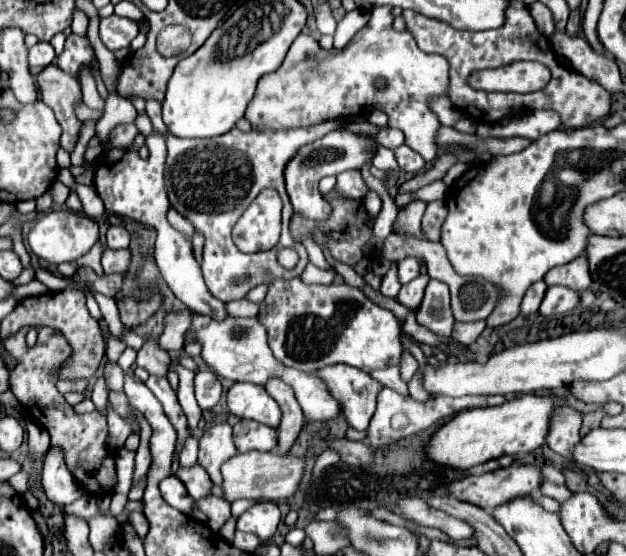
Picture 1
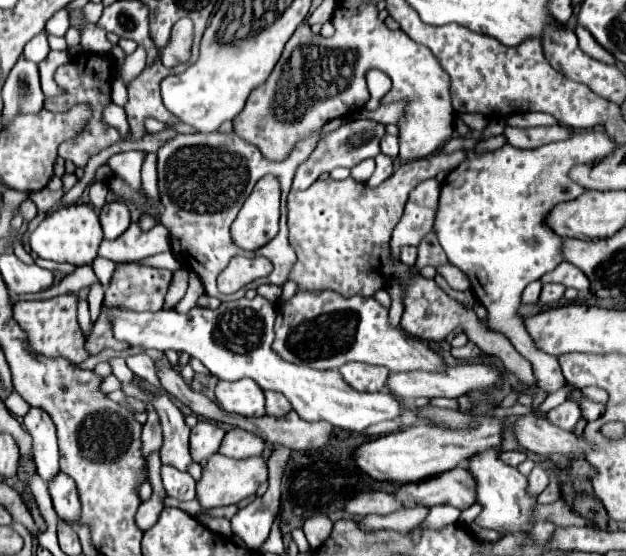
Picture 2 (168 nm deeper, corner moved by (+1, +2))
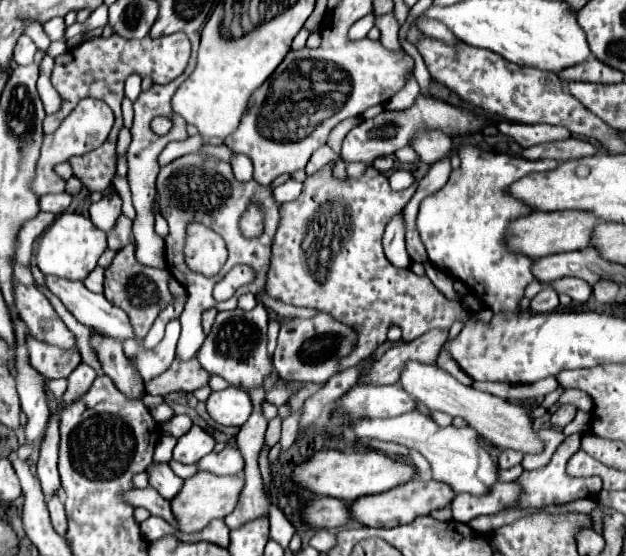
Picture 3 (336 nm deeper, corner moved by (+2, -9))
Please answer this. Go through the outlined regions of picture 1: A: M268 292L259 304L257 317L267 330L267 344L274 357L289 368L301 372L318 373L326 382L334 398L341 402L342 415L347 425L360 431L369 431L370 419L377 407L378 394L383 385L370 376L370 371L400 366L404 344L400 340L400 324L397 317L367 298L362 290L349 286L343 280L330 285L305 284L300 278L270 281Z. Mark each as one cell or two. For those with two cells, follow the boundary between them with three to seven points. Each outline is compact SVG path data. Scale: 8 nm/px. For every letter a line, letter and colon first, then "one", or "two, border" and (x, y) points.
A: two, border (369, 371), (354, 365), (337, 363), (326, 365), (316, 372)

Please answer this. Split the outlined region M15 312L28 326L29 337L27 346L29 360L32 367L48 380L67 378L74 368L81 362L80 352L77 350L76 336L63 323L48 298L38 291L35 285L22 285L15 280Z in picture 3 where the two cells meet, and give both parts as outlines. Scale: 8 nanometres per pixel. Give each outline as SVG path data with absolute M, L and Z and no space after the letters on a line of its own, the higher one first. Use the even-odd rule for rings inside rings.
M15 280L14 289L15 312L28 326L29 334L34 339L63 350L77 348L76 336L35 285L26 286Z
M31 334L27 338L27 346L32 367L48 380L67 378L81 362L77 348L59 349L34 339Z

